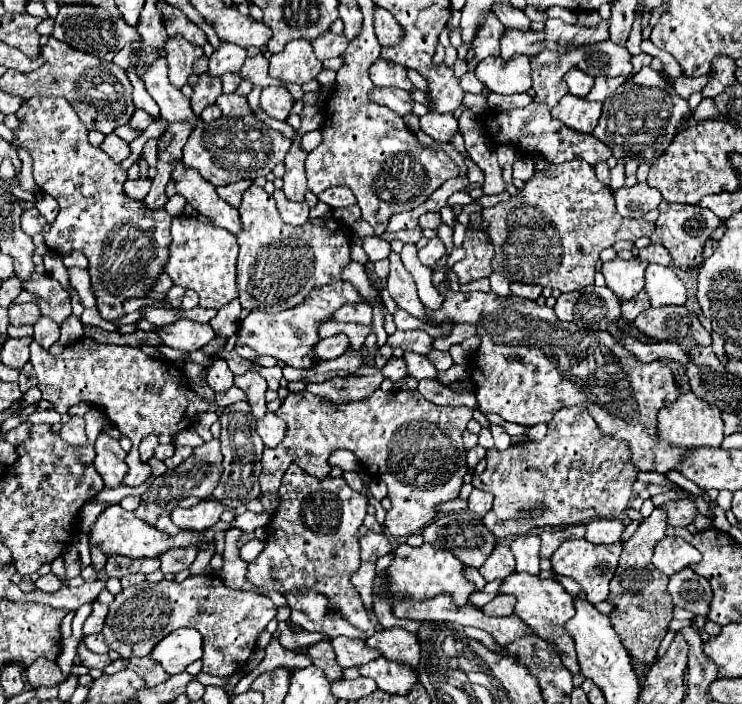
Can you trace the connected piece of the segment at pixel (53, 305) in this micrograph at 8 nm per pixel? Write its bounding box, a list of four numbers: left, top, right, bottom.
[21,274,71,324]

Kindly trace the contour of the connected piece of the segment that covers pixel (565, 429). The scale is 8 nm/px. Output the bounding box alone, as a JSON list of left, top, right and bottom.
[473,406,637,538]

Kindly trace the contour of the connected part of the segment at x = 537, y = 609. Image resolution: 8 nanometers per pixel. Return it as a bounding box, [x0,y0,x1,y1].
[501,572,579,674]

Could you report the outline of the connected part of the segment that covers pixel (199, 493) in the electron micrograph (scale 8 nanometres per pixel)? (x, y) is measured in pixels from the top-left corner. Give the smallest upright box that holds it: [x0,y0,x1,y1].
[135,440,223,524]

